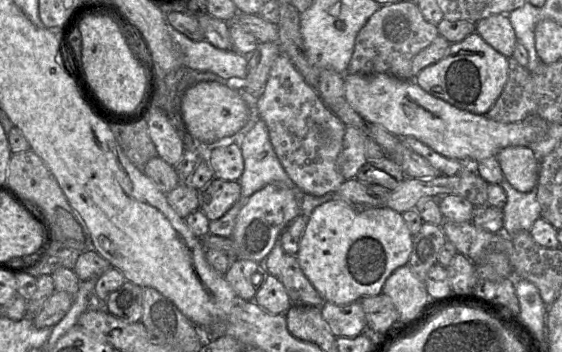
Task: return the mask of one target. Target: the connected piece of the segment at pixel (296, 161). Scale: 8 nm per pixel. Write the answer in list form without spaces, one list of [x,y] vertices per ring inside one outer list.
[[[281,53],[274,61],[262,93],[256,98],[261,120],[266,123],[273,149],[295,187],[303,194],[321,197],[336,193],[345,181],[338,170],[337,159],[343,144],[346,125],[320,98],[295,68],[290,59]]]

